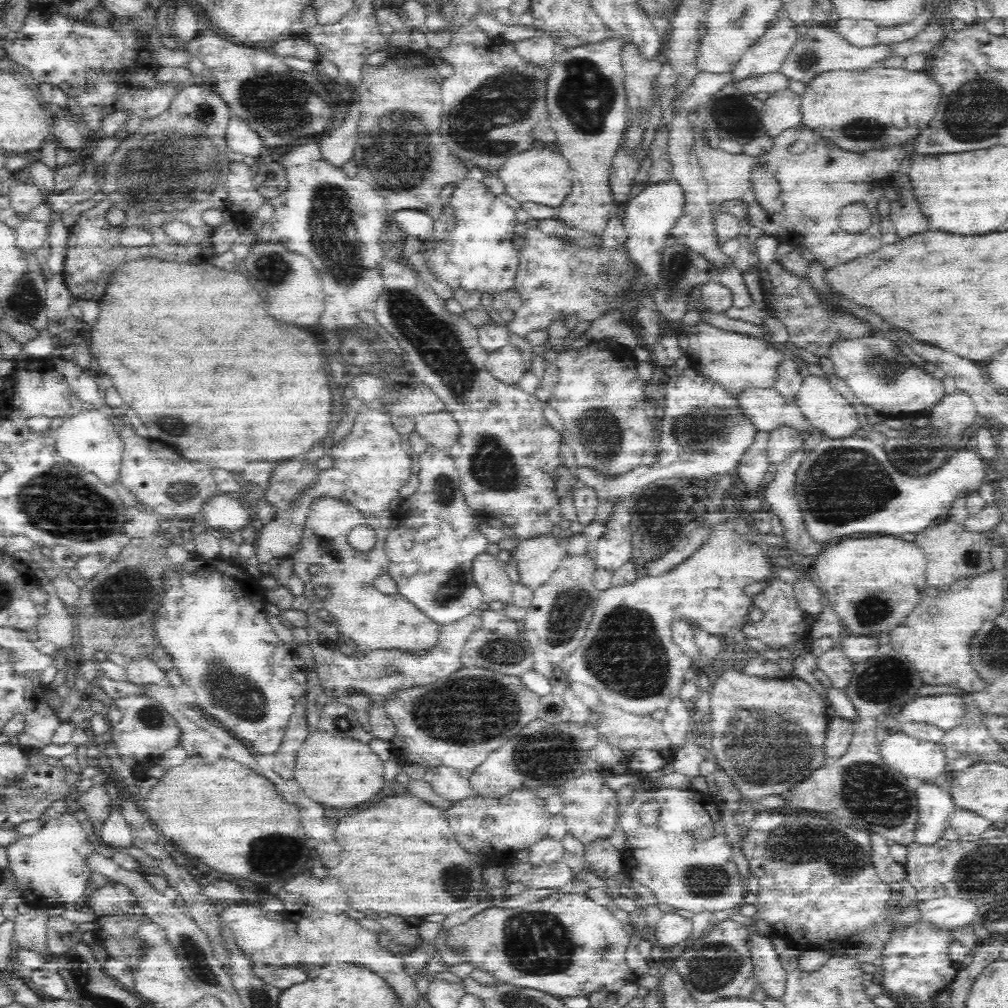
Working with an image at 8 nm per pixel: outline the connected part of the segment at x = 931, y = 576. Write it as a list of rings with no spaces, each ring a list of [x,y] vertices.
[[[944,522],[936,528],[926,528],[924,532],[916,534],[916,546],[922,548],[926,554],[928,570],[926,570],[926,584],[938,592],[948,592],[956,582],[972,580],[976,576],[988,574],[994,570],[992,566],[992,550],[1000,544],[996,532],[970,532],[956,522]]]

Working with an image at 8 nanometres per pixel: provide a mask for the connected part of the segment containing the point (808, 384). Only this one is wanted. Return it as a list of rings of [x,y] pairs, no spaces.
[[[806,376],[802,388],[798,390],[796,394],[796,404],[798,404],[798,410],[802,412],[804,420],[808,422],[808,426],[814,430],[818,428],[822,434],[826,434],[824,438],[836,438],[836,440],[842,440],[842,438],[850,438],[850,434],[854,432],[860,432],[862,428],[862,422],[858,420],[858,408],[846,398],[842,396],[826,378],[820,378],[820,376]]]

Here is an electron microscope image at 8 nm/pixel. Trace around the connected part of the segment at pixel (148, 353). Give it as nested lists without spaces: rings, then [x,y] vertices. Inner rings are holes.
[[[158,256],[130,258],[110,274],[98,308],[98,320],[88,328],[88,352],[98,370],[110,376],[112,386],[140,416],[148,434],[168,442],[184,458],[240,474],[242,464],[288,460],[308,452],[326,436],[332,396],[318,344],[308,332],[270,318],[264,298],[244,274],[222,270],[210,260],[190,264]],[[168,418],[178,420],[180,430],[160,422]]]

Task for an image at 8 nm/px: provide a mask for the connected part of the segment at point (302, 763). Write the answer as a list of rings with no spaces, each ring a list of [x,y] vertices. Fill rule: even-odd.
[[[320,728],[312,730],[296,756],[296,778],[300,790],[318,804],[330,808],[352,808],[360,802],[370,800],[378,790],[382,790],[382,760],[372,752],[370,744],[356,738],[340,738]]]

